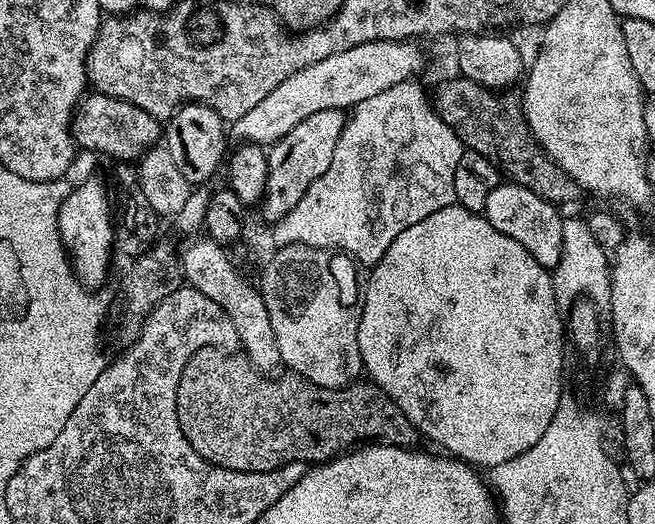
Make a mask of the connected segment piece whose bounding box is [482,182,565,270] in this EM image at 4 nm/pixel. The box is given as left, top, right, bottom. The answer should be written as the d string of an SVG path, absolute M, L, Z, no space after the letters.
M501 182L490 190L490 195L486 197L486 206L483 210L483 216L494 226L494 230L502 230L506 238L514 238L538 262L542 267L549 270L558 266L562 258L562 226L565 217L560 216L561 209L557 205L551 204L546 198L534 194L534 190L526 190L526 186L511 182Z

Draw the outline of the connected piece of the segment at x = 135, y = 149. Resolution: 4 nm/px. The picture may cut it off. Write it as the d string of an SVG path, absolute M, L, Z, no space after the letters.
M92 90L76 109L72 134L76 137L77 149L101 152L102 155L109 156L112 162L136 162L161 143L162 124L146 110L130 102Z

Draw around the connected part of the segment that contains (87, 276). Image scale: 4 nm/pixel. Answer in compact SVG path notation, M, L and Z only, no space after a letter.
M88 180L69 191L68 196L62 202L58 214L58 230L64 243L64 248L72 262L72 268L76 271L76 277L80 283L89 290L99 289L100 283L108 276L108 259L114 256L114 208L110 203L110 192L103 188L96 180Z

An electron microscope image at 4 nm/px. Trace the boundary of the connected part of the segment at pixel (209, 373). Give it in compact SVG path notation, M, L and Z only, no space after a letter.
M206 347L193 353L182 370L182 376L178 382L178 390L176 391L176 417L178 418L178 426L182 426L182 434L186 434L186 442L190 442L190 446L194 446L194 450L203 460L217 464L219 468L234 470L235 472L273 472L287 464L315 466L325 460L332 459L333 456L343 456L346 452L351 452L361 446L367 446L369 444L410 448L417 443L415 440L418 440L418 433L416 427L410 422L410 418L406 418L406 414L402 414L400 407L397 406L377 384L357 382L355 384L348 384L345 388L323 388L295 374L280 374L273 378L262 375L262 373L248 361L247 356L239 353L236 355L234 353L235 352L230 353L222 348Z

